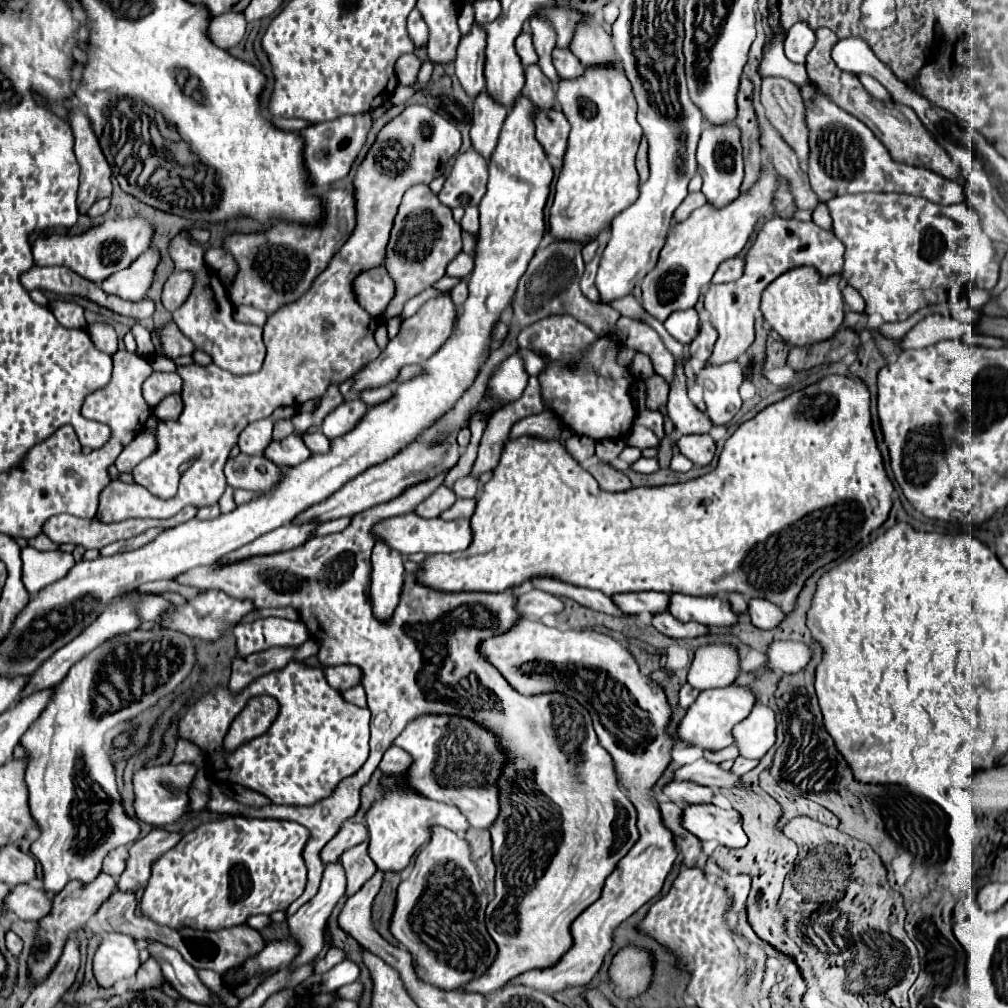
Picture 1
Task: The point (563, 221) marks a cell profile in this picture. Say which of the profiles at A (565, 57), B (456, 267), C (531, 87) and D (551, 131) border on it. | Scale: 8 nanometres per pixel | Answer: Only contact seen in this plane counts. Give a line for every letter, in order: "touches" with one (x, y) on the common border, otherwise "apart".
A: touches (575, 77)
B: apart
C: touches (556, 99)
D: touches (569, 131)

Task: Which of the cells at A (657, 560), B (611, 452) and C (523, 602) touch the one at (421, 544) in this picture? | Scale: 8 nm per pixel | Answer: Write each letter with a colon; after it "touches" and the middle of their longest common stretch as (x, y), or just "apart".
A: touches (457, 551)
B: apart
C: apart

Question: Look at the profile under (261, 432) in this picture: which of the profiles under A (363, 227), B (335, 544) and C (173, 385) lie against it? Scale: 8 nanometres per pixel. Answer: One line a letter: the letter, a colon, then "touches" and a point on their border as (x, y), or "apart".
A: touches (263, 418)
B: apart
C: apart

